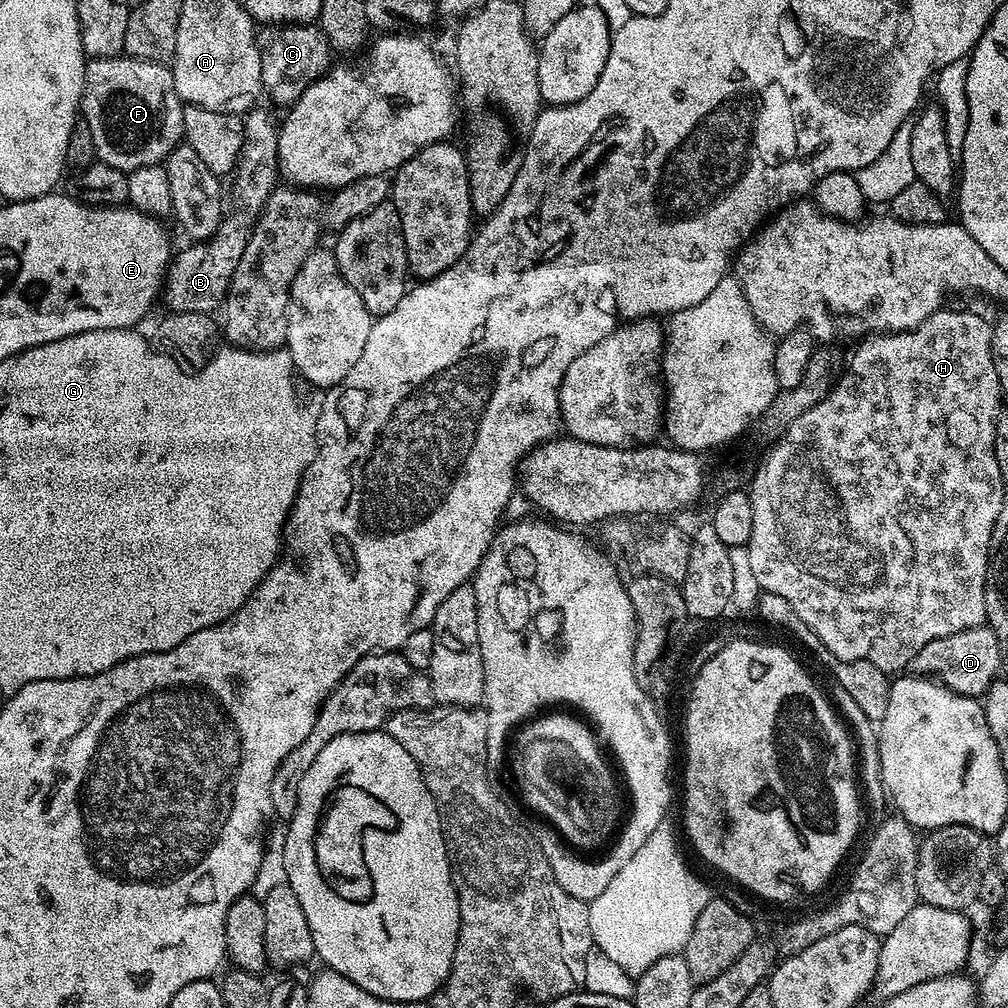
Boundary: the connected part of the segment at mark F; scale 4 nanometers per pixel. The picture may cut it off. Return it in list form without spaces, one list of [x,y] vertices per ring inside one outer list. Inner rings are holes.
[[[121,54],[102,58],[101,60],[89,59],[84,65],[84,93],[80,99],[80,112],[82,113],[83,123],[90,126],[90,134],[94,134],[94,146],[96,147],[96,158],[101,164],[109,164],[117,168],[119,172],[129,173],[151,164],[163,165],[168,159],[168,155],[174,151],[176,145],[184,140],[184,110],[180,95],[174,90],[174,78],[172,77],[171,67],[167,64],[155,64],[145,60],[136,60],[134,57]]]

